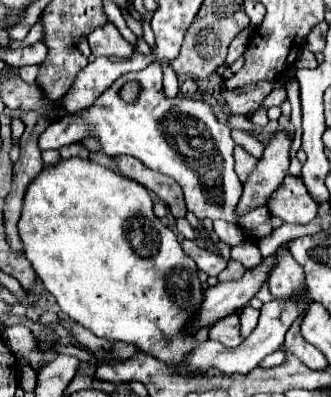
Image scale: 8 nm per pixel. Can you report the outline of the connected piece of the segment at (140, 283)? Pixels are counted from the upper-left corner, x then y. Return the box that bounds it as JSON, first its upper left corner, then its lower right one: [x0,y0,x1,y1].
[17,157,311,375]

